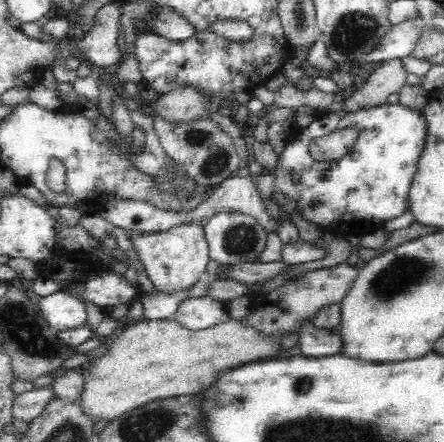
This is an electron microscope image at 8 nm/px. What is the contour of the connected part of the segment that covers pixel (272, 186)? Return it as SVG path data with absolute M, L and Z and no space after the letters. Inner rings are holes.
M383 104L375 106L374 108L358 110L357 112L344 112L336 111L336 113L328 113L325 114L320 119L314 119L312 123L310 123L310 127L304 127L302 131L300 131L300 139L302 139L302 143L300 143L300 139L298 139L298 135L296 135L296 143L292 143L296 149L282 149L282 151L278 154L278 159L276 160L276 165L274 169L268 170L267 168L261 169L260 172L256 173L256 175L252 175L252 180L254 180L254 188L256 188L256 192L258 192L258 196L262 198L262 206L264 209L266 207L266 202L272 200L272 195L274 193L284 193L288 199L294 201L296 203L296 209L299 214L302 215L302 218L306 219L309 223L314 223L321 231L331 232L336 235L341 235L342 237L346 237L348 235L365 235L371 231L375 231L382 227L383 223L390 221L391 219L396 219L396 217L400 217L406 210L410 207L409 200L409 189L410 184L412 183L414 174L417 170L418 159L421 156L422 149L424 149L425 144L425 135L426 135L426 120L422 116L420 110L413 110L411 108L403 107L402 105L390 105ZM353 125L359 132L359 138L356 140L356 143L352 146L352 149L348 151L348 153L344 157L340 157L340 159L336 159L331 162L317 162L315 159L312 159L312 156L309 152L309 143L312 139L316 139L316 137L322 137L322 135L328 135L328 133L332 133L334 129L344 129L344 127L350 127ZM290 171L294 171L294 173L300 174L300 179L298 183L294 183L290 181ZM310 201L316 201L318 203L318 209L310 209L310 207L306 207L306 205L310 205Z

